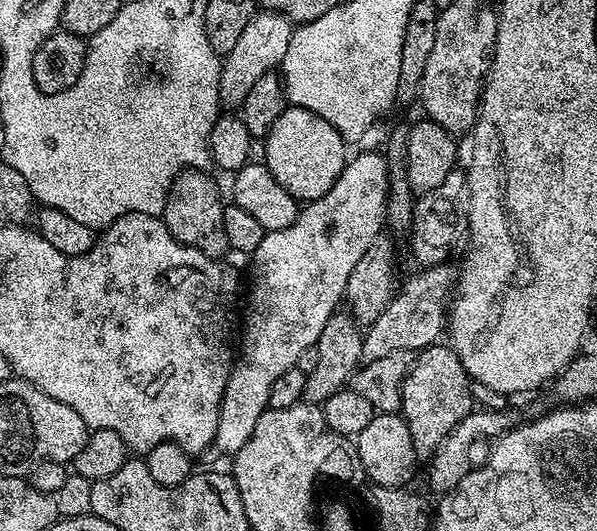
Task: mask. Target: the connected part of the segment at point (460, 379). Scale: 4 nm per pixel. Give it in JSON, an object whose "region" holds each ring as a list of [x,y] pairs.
{"region":[[[434,344],[414,357],[401,388],[400,415],[411,432],[411,444],[418,459],[432,458],[443,440],[469,414],[474,413],[473,386],[452,345]]]}

